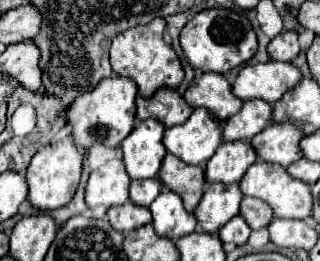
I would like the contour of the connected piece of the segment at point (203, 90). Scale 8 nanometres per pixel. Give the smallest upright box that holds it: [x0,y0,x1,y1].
[184,74,242,120]

